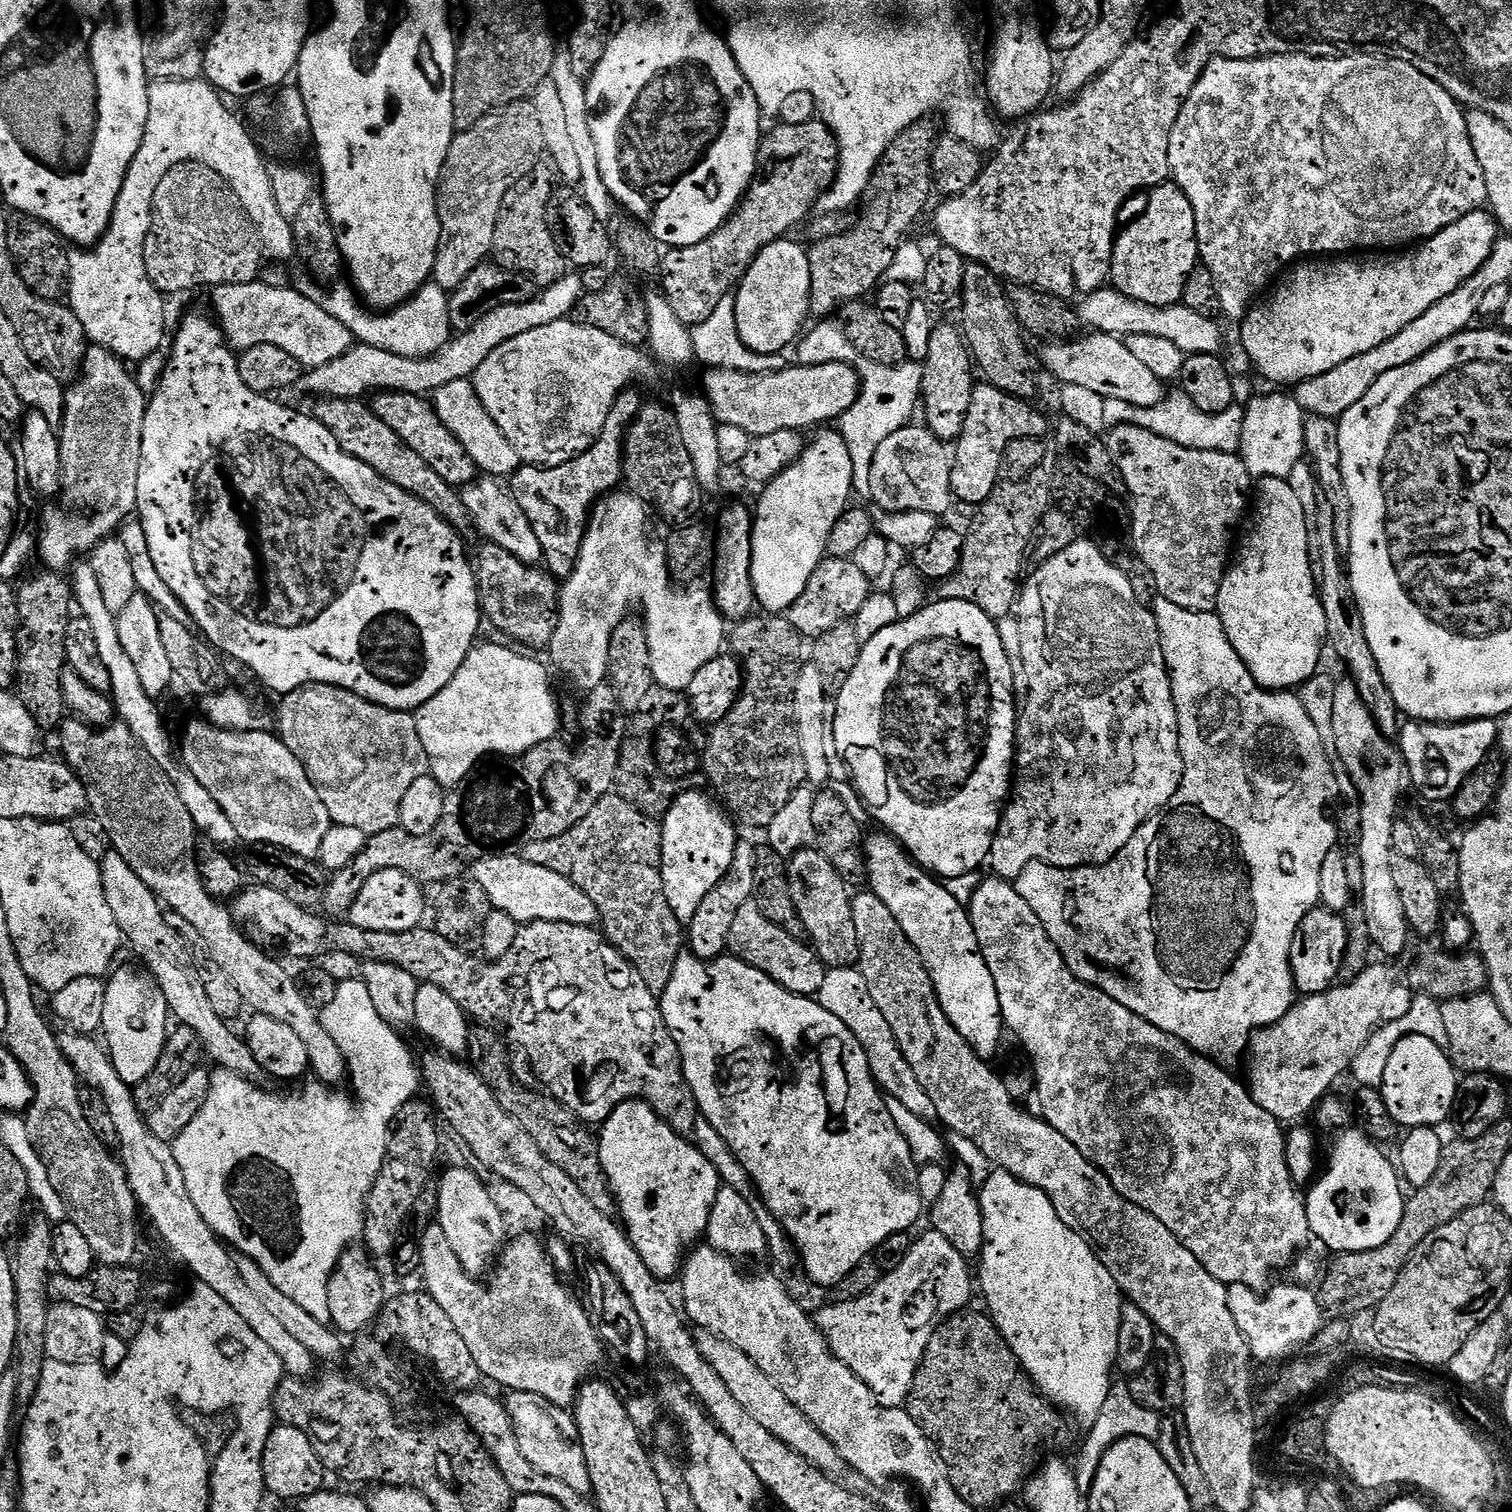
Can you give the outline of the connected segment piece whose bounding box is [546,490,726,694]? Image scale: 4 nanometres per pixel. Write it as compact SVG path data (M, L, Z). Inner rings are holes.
M613 490L601 496L591 509L576 565L560 588L560 617L554 630L554 638L550 638L546 652L547 655L552 655L553 669L556 667L574 687L581 688L581 693L592 692L594 686L605 683L608 676L608 655L612 649L610 638L614 630L631 613L628 611L632 604L641 604L644 607L644 629L650 646L652 679L664 688L684 692L690 682L694 682L694 674L698 674L698 670L702 670L706 662L721 655L723 648L720 647L725 647L726 644L726 621L707 587L683 588L674 583L667 547L663 543L660 545L652 537L652 528L648 525L649 509L639 497L620 491Z

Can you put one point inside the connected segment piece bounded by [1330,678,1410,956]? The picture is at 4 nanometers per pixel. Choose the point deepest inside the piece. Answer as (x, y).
(1374, 762)

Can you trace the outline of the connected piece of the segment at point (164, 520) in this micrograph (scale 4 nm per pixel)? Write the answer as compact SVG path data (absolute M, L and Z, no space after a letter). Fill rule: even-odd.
M211 315L208 316L188 316L181 322L180 329L176 332L176 341L172 344L172 356L170 352L164 365L164 372L160 376L160 383L156 385L151 393L148 409L146 410L146 422L142 426L142 454L138 466L138 494L140 495L140 501L136 504L136 512L138 513L138 522L143 526L148 539L150 558L154 558L154 566L158 566L158 575L162 577L162 582L166 582L170 586L170 590L180 599L182 606L186 606L186 610L192 616L192 624L199 629L204 639L212 645L213 649L219 650L225 657L227 657L226 655L233 656L238 663L245 664L250 671L256 672L257 678L270 691L287 694L298 690L303 684L333 684L339 688L350 690L378 706L386 706L390 710L412 712L421 708L423 704L430 702L430 698L434 698L434 694L438 694L438 690L446 687L450 682L450 678L454 678L454 674L458 674L458 666L462 666L462 662L468 656L468 651L474 647L478 640L476 631L480 628L480 620L482 622L478 576L474 571L473 561L471 564L468 561L467 554L464 553L464 544L460 541L461 533L457 529L451 528L433 508L426 506L426 502L422 502L418 498L414 498L406 490L394 486L370 466L366 466L366 462L346 454L342 450L342 446L338 446L334 434L330 434L330 430L326 430L326 426L322 422L318 422L315 416L307 411L304 411L305 413L295 412L294 409L279 404L276 398L271 395L250 390L250 386L246 386L246 382L242 382L242 374L238 374L237 353L230 350L223 332L220 331L219 323ZM188 434L205 434L206 438L193 441L188 438ZM169 442L177 442L177 444L168 449ZM343 604L348 609L348 626L346 626L345 618L338 616L338 610Z

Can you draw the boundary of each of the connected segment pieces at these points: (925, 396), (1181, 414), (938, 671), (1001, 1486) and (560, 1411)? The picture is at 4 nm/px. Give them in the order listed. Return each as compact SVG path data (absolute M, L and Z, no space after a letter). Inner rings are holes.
M937 323L933 327L929 340L929 354L925 360L924 377L921 384L922 414L926 419L926 427L938 439L955 442L960 439L960 431L964 425L966 414L970 410L970 398L974 387L974 361L972 353L962 335L961 329L952 324Z
M1169 391L1162 403L1139 410L1118 399L1105 400L1106 425L1115 426L1121 421L1130 421L1160 437L1170 438L1171 441L1178 442L1179 445L1186 446L1188 449L1210 450L1216 453L1239 453L1241 451L1246 416L1246 408L1241 403L1237 402L1228 407L1226 411L1210 415L1199 410L1184 391L1175 391Z
M937 599L933 602L928 602L925 604L924 608L920 612L914 614L912 617L906 617L904 619L897 619L896 623L886 626L882 630L878 630L878 634L874 634L869 638L869 640L863 641L862 647L860 649L860 657L858 662L854 666L854 670L850 673L847 678L839 685L840 696L835 697L836 702L836 717L834 718L834 726L832 727L832 739L834 741L835 751L840 751L844 755L844 760L848 763L848 768L852 771L852 780L856 783L856 788L860 791L860 796L864 799L864 804L866 807L872 811L872 816L874 819L880 823L879 827L883 831L887 832L889 836L895 836L897 840L900 841L905 852L920 865L924 871L931 873L932 876L936 878L943 878L945 881L958 878L960 875L970 874L971 872L977 871L980 868L979 864L989 859L992 855L992 843L996 837L996 832L1000 828L1000 818L1004 814L1006 807L1006 801L1010 796L1010 785L1014 780L1014 761L1016 758L1016 721L1018 719L1018 708L1017 705L1012 702L1007 702L1007 704L1001 704L1002 696L999 692L1000 686L996 679L1007 681L1009 679L1009 666L1007 664L1006 652L1002 648L1002 642L999 638L997 630L997 621L992 619L978 606L971 604L966 601L952 601L952 600L941 600Z
M970 1311L956 1312L936 1325L913 1380L906 1410L942 1453L952 1483L956 1485L961 1498L978 1510L992 1510L1005 1501L1011 1501L1023 1489L1030 1473L1037 1467L1036 1455L1044 1440L1063 1430L1065 1417L1040 1395L1040 1389L1020 1367L1016 1355L987 1311Z
M509 1391L506 1407L510 1422L514 1422L514 1434L518 1434L518 1446L522 1446L522 1454L526 1454L530 1466L534 1466L534 1470L542 1470L542 1474L550 1474L550 1478L566 1482L566 1486L578 1490L578 1494L588 1496L592 1490L590 1470L586 1466L586 1454L575 1415L567 1408L554 1406L554 1402L542 1398L542 1394L529 1392Z

